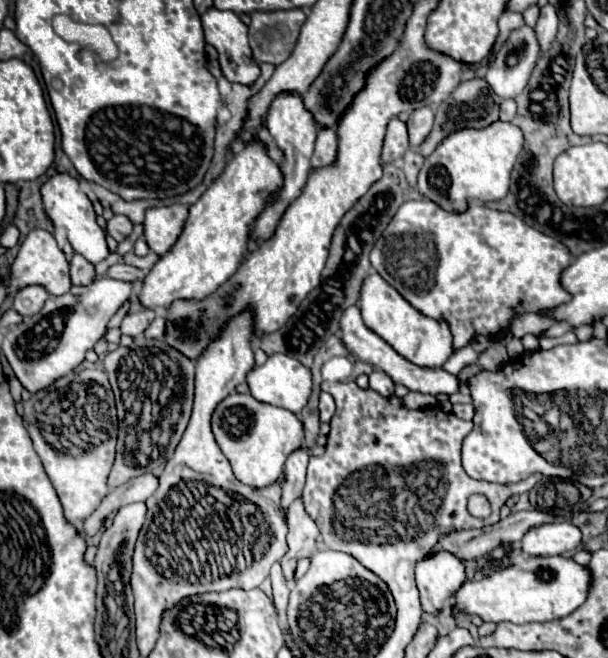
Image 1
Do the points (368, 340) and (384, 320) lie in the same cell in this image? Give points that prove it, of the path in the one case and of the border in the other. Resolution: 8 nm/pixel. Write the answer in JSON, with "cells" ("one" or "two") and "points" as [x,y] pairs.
{"cells":"two","points":[[357,303],[361,309],[364,325],[374,331],[374,333],[377,333],[404,359],[414,363],[414,365],[418,365],[418,367],[441,369]]}

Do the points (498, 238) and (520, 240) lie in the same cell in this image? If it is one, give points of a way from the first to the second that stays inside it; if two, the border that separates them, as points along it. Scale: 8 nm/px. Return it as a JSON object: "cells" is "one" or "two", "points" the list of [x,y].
{"cells":"one","points":[[509,238]]}

